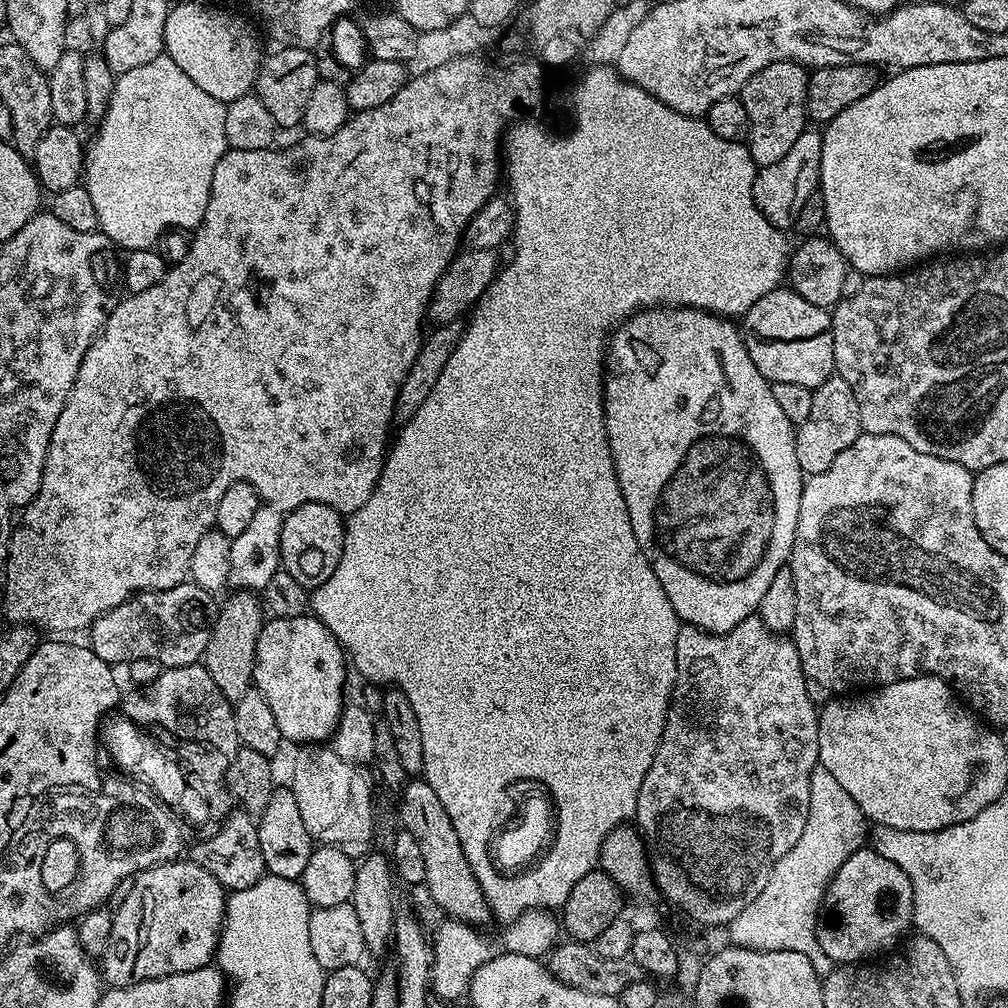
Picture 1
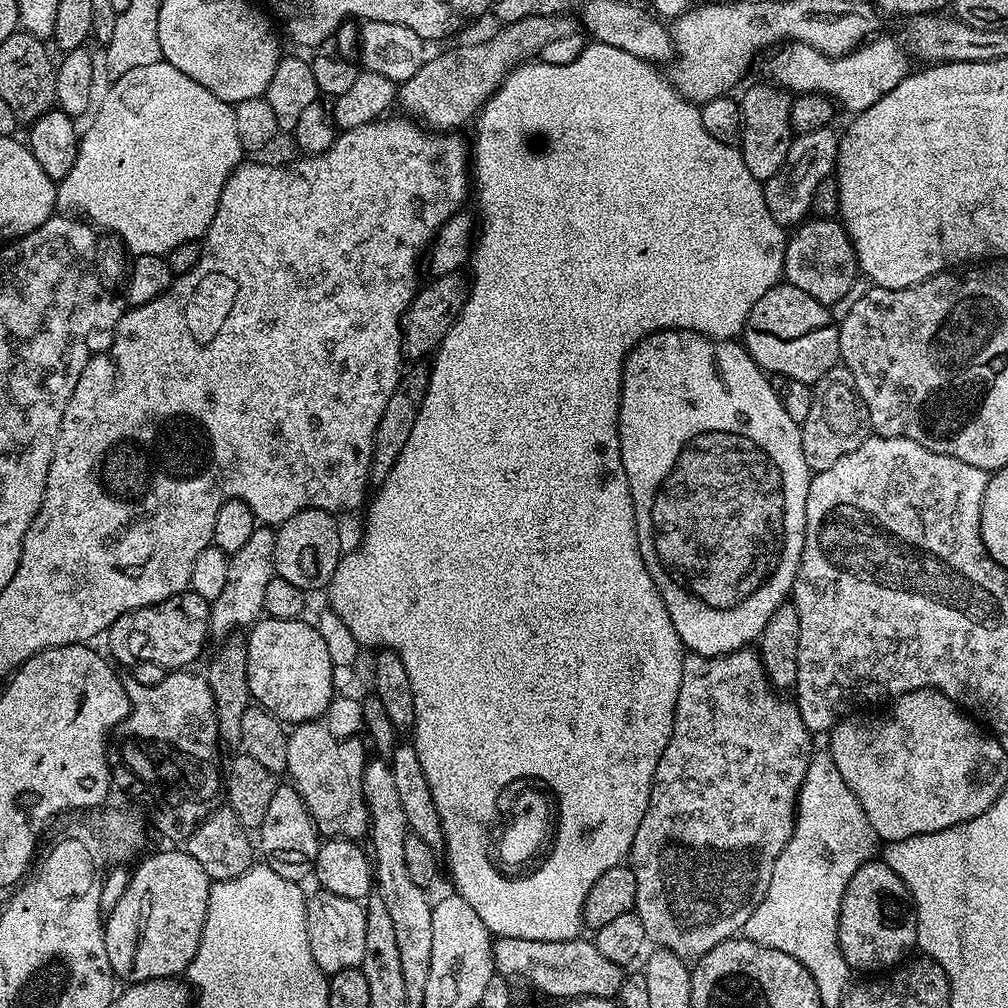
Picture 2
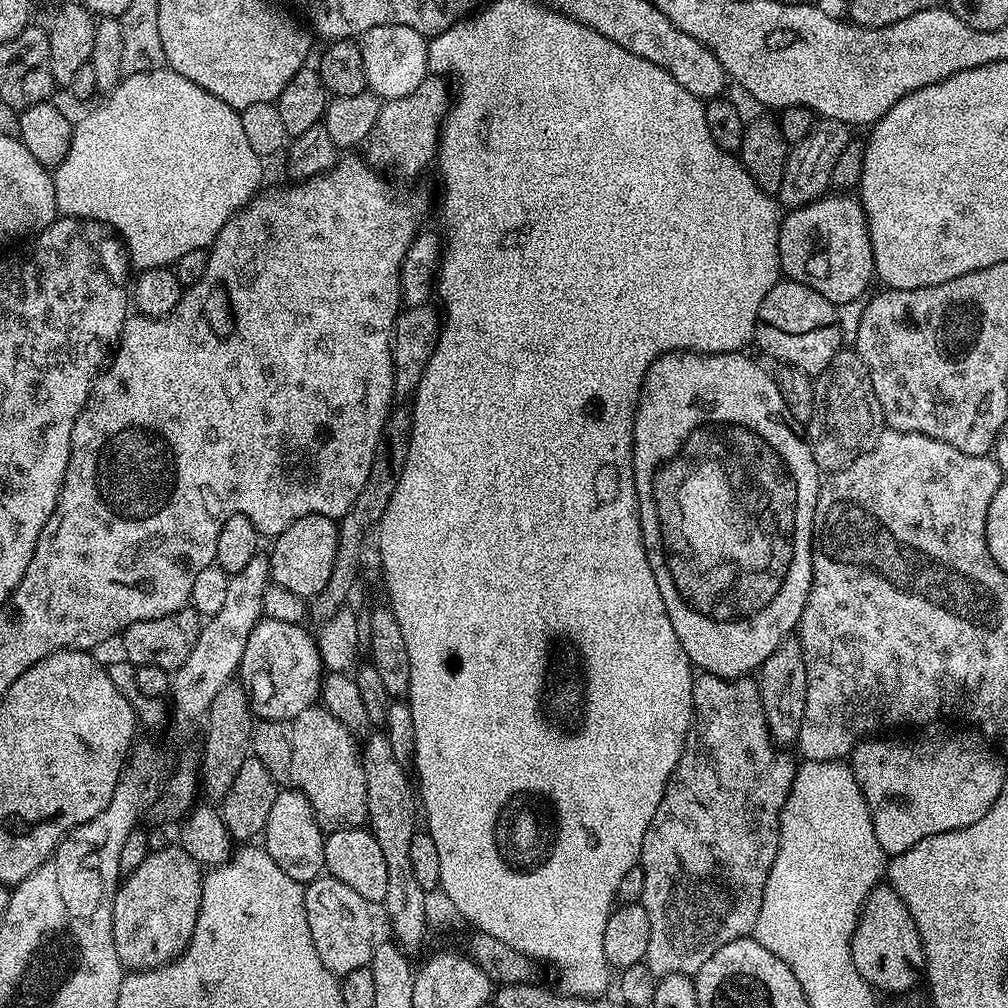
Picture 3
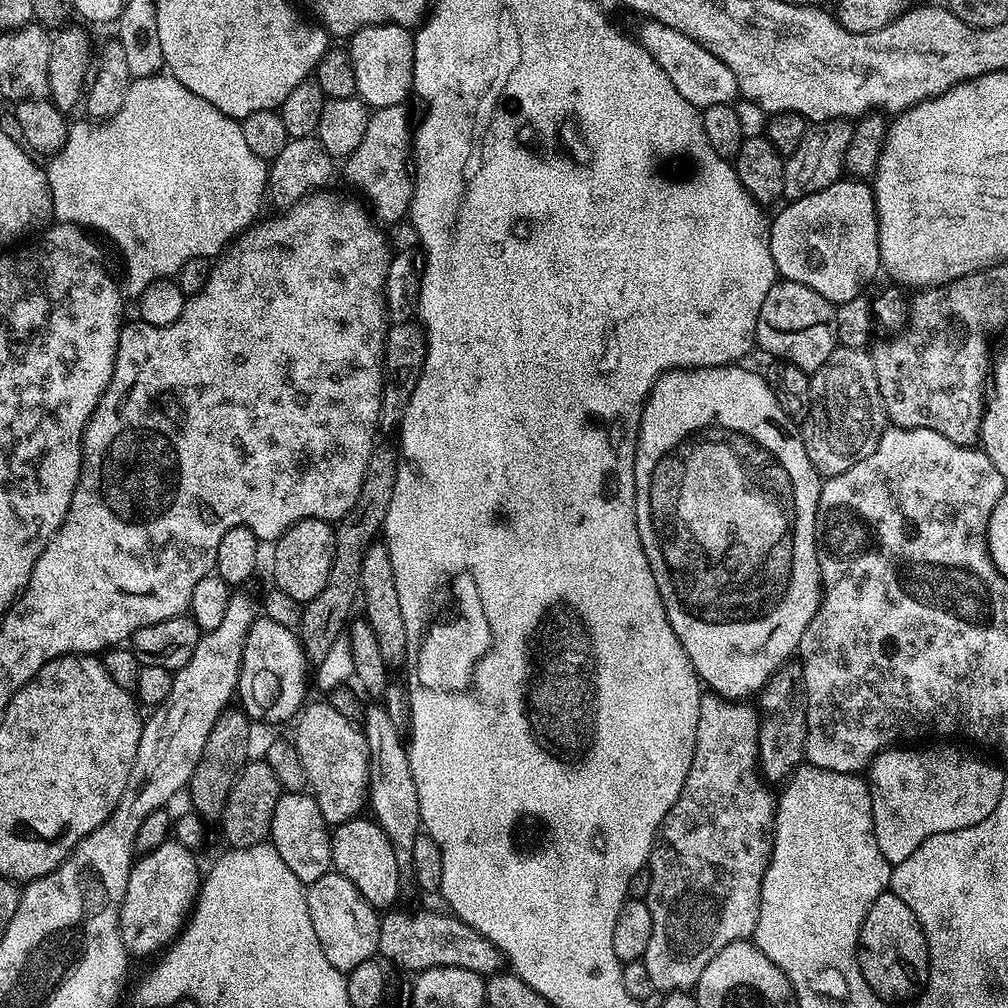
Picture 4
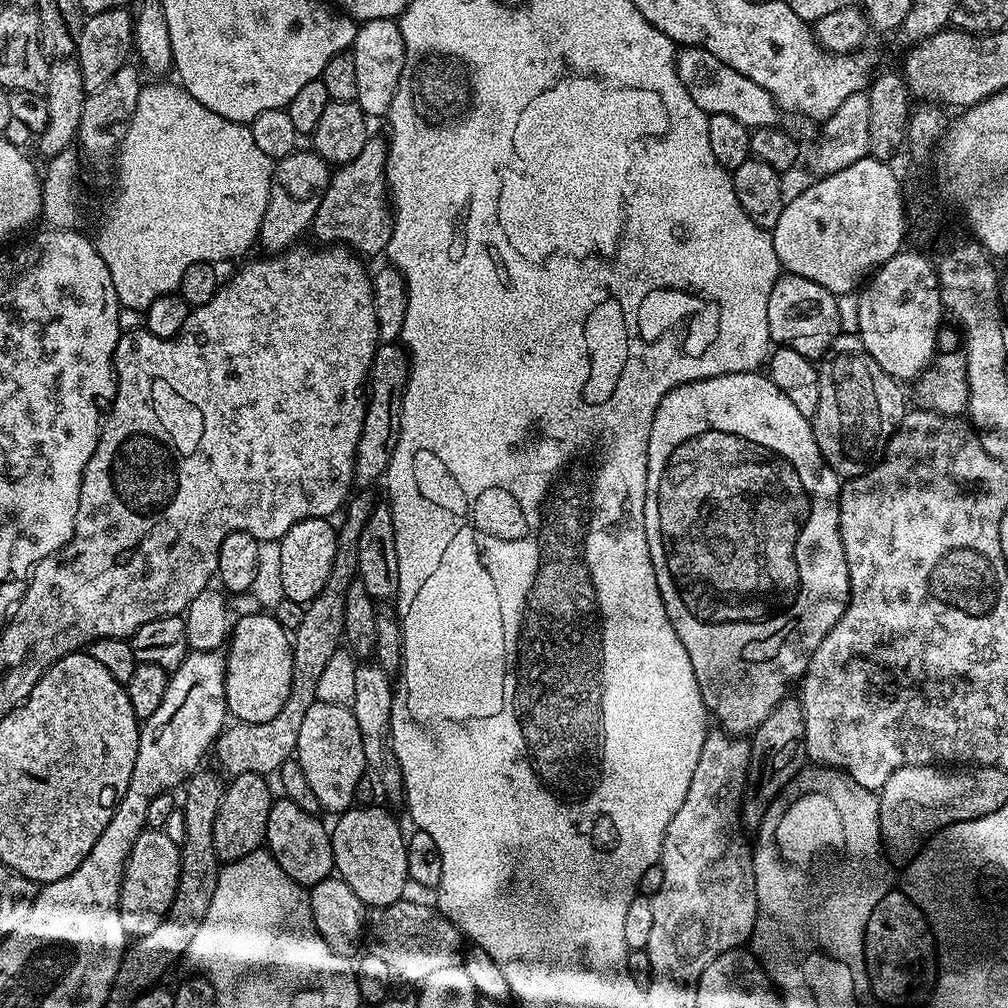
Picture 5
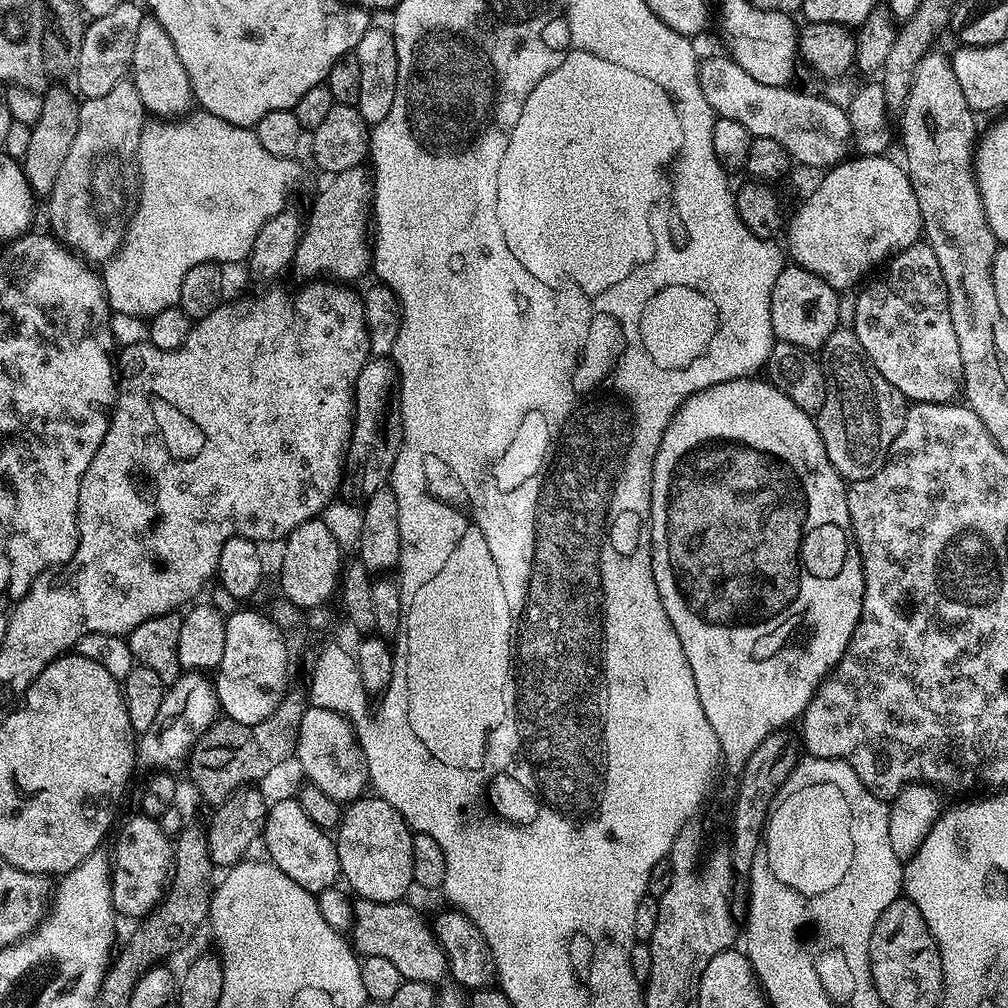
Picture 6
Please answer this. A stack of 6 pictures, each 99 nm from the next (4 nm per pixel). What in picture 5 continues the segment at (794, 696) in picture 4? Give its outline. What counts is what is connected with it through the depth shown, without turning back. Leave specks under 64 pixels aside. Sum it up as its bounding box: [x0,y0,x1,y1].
[740,698,806,830]

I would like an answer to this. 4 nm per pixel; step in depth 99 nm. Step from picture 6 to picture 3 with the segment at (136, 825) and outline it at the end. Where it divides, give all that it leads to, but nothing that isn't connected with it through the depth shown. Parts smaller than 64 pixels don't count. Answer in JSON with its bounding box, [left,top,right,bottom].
[112,846,204,972]

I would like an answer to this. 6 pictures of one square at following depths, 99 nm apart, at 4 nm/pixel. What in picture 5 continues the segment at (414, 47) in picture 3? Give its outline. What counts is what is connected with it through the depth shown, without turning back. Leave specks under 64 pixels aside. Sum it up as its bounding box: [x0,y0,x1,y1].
[350,19,408,117]

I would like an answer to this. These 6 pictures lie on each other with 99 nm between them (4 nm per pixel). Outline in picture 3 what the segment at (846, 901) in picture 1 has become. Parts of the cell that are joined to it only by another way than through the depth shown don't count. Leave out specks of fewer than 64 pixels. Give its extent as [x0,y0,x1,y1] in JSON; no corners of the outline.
[852,886,926,994]

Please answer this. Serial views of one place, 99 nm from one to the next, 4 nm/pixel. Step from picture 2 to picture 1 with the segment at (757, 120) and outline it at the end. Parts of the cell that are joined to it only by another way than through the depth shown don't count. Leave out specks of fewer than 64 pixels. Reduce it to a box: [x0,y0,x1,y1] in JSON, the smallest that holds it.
[738,60,809,169]

